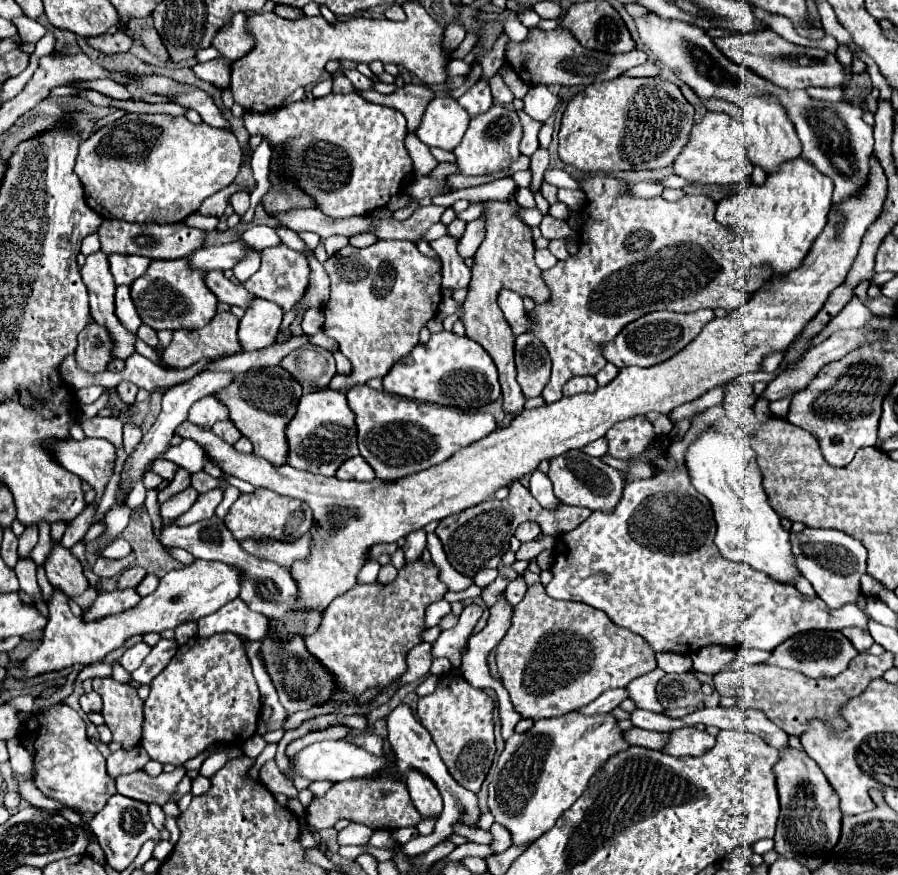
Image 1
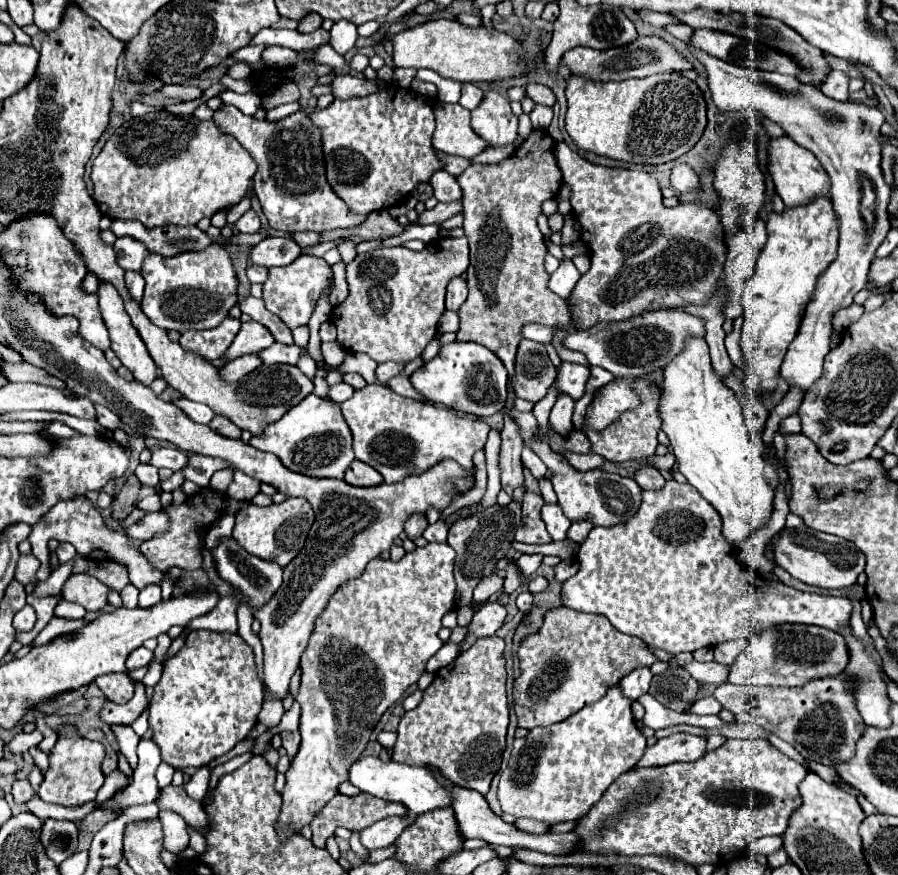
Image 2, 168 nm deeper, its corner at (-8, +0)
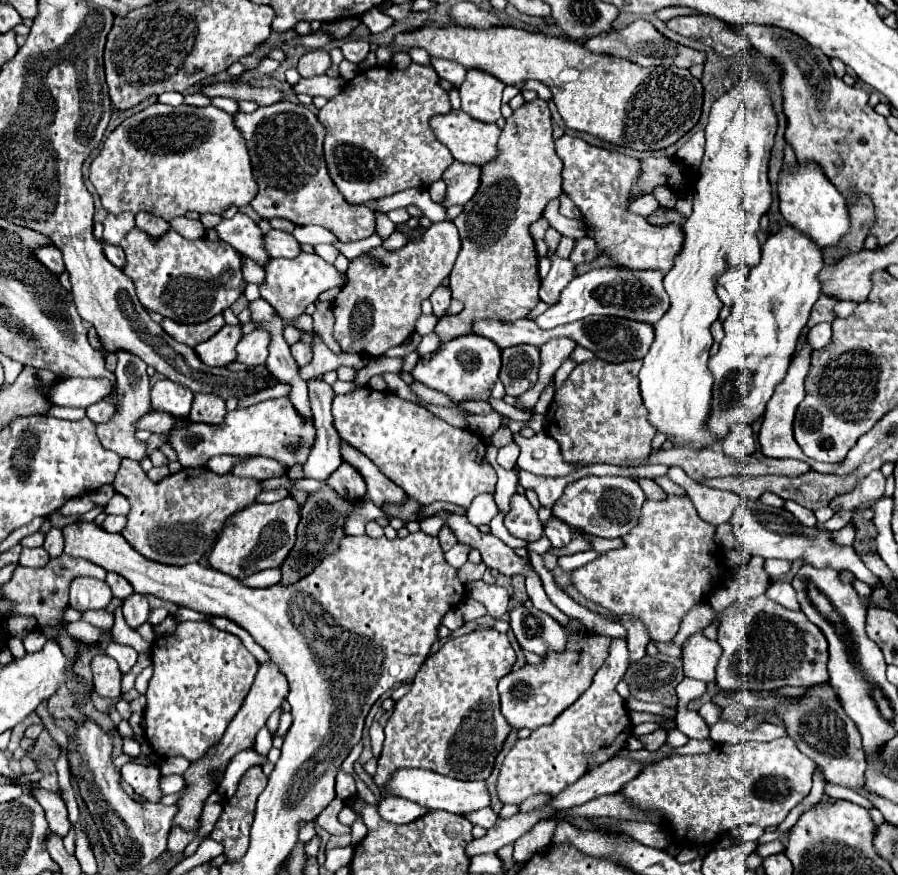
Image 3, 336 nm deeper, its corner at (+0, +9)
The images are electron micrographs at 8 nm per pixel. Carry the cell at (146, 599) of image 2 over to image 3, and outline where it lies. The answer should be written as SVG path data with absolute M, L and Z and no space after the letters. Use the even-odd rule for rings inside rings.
M132 594L124 600L122 604L122 614L124 614L124 620L130 628L138 628L142 626L146 620L148 620L148 614L150 614L150 606L148 606L148 600L144 594Z

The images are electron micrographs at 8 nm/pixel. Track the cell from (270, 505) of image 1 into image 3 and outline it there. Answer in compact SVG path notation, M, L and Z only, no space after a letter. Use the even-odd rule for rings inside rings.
M284 498L274 504L252 504L236 514L236 518L228 520L228 526L224 526L208 556L208 564L238 580L266 568L280 568L296 542L298 520L298 506L292 502L292 498Z

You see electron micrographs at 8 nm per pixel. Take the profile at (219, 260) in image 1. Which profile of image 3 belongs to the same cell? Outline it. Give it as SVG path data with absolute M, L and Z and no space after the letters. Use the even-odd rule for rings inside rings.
M270 230L264 234L264 246L272 258L296 258L302 252L296 238L282 230Z

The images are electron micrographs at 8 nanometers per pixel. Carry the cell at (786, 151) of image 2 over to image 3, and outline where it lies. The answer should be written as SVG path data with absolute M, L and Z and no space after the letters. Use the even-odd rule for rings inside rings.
M796 164L796 172L782 168L778 182L780 212L802 234L806 234L820 248L836 246L850 230L850 214L840 192L822 176L822 170L814 164Z

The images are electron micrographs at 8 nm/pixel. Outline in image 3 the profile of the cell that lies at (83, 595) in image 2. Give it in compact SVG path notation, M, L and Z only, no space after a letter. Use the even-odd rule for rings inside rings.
M76 578L70 584L70 606L78 612L102 610L110 604L112 598L112 590L104 580Z

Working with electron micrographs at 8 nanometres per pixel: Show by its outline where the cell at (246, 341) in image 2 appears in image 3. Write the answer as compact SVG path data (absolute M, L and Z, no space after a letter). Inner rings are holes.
M226 324L218 334L194 346L194 352L206 366L224 368L236 360L236 344L240 342L240 338L242 338L240 326Z

